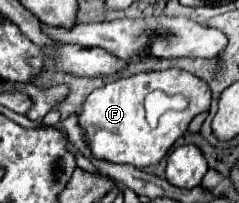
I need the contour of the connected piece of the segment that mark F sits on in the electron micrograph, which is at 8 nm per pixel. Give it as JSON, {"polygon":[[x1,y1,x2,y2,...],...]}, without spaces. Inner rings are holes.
{"polygon":[[165,69,165,71,143,71,131,77,121,77,113,83,107,83,101,89,95,89,83,103,83,111,79,113,79,123,85,129,91,153,97,159,107,159,111,163,127,163,133,167,147,167,159,163,167,151,173,147,173,143,180,138,191,119,197,115,197,109,185,109,185,111,169,111,160,118,155,129,149,127,145,119,145,97,161,89,165,93,181,93,183,97,191,99,193,89,197,87,197,77,183,69]]}

